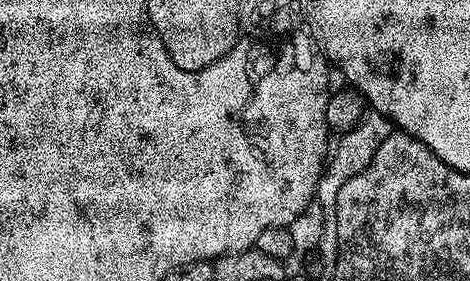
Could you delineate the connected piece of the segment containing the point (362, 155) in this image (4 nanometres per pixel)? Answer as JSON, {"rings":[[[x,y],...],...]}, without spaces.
{"rings":[[[375,111],[365,112],[363,119],[358,123],[358,127],[354,127],[350,131],[339,134],[340,141],[331,146],[330,156],[327,158],[323,173],[320,174],[320,182],[316,188],[314,198],[315,204],[320,204],[320,213],[324,216],[324,230],[320,233],[320,246],[318,252],[325,259],[335,258],[338,252],[336,244],[336,200],[338,199],[338,191],[342,191],[342,187],[346,187],[346,183],[350,179],[354,179],[354,175],[358,175],[358,171],[366,171],[366,167],[370,163],[370,159],[374,159],[374,151],[378,151],[378,147],[382,147],[382,139],[386,139],[394,132],[394,126],[388,118]]]}

